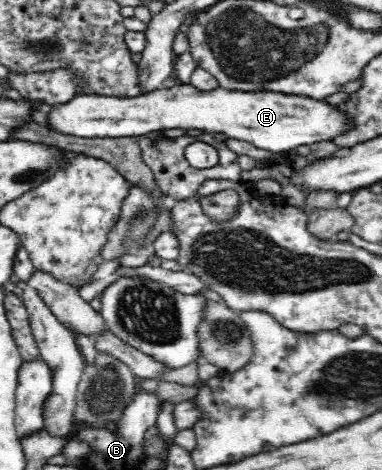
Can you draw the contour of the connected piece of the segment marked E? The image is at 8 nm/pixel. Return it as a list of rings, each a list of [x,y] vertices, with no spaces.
[[[177,84],[169,90],[161,88],[147,95],[136,98],[116,98],[108,95],[79,95],[71,101],[57,104],[50,108],[49,117],[53,131],[63,134],[75,135],[83,138],[107,138],[107,137],[136,137],[149,135],[150,132],[169,130],[170,128],[181,128],[182,130],[202,130],[205,133],[223,134],[227,139],[243,140],[257,148],[271,150],[271,152],[285,152],[291,148],[297,148],[301,144],[313,144],[320,140],[330,140],[339,133],[346,131],[350,124],[348,120],[336,109],[327,105],[322,100],[311,100],[311,98],[280,94],[272,91],[242,92],[217,88],[210,92],[202,92],[194,86]]]

